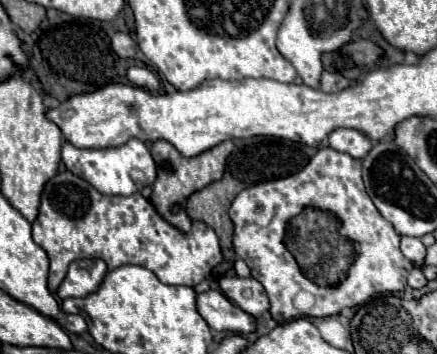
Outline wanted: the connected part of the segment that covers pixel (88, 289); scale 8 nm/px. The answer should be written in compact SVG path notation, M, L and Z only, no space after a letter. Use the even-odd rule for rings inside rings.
M79 259L69 265L69 273L61 283L57 295L61 299L67 297L85 297L93 293L101 279L107 273L107 265L103 259Z

